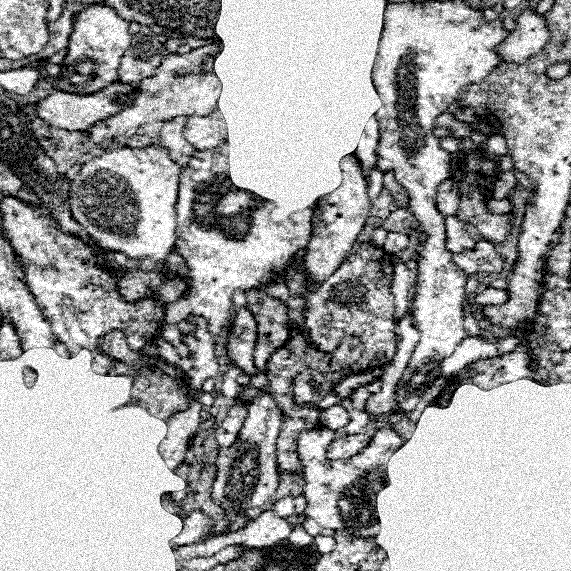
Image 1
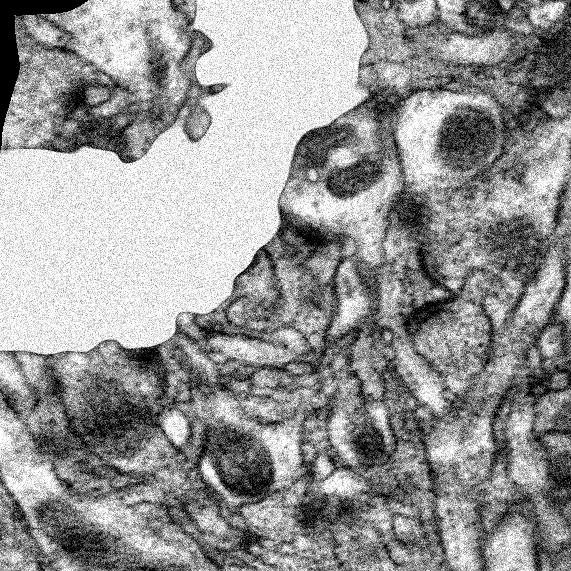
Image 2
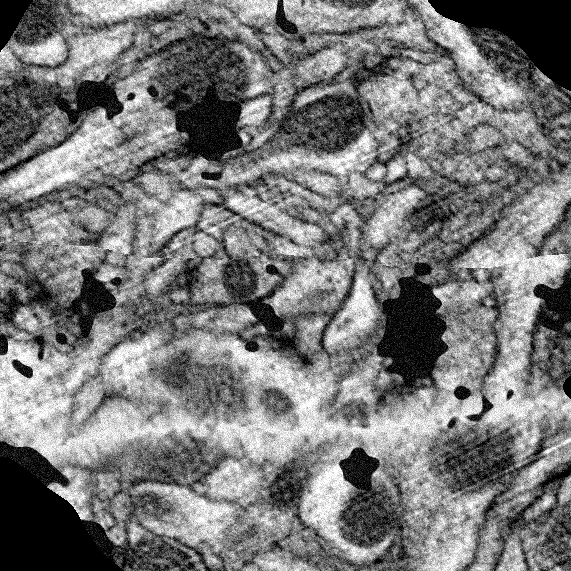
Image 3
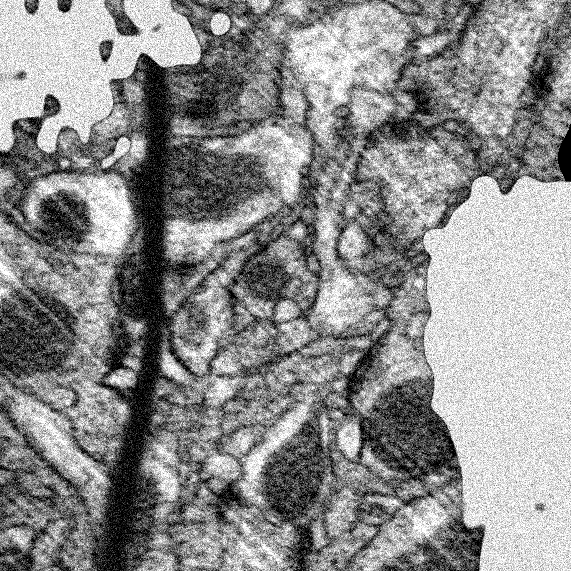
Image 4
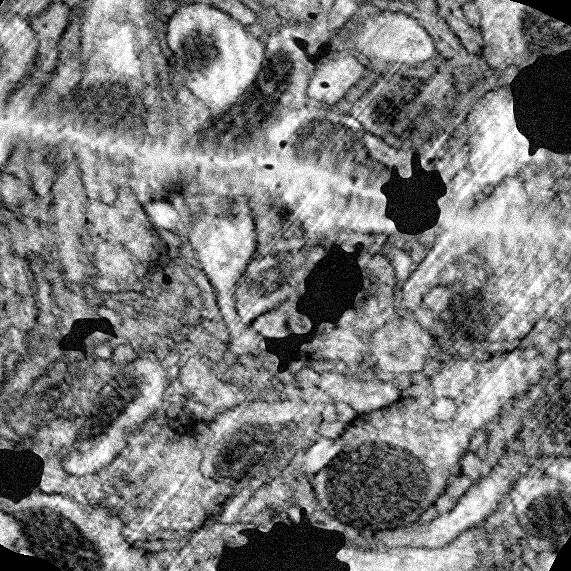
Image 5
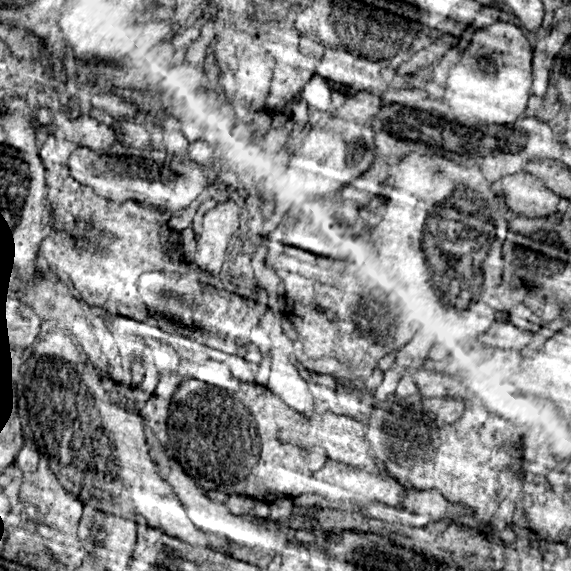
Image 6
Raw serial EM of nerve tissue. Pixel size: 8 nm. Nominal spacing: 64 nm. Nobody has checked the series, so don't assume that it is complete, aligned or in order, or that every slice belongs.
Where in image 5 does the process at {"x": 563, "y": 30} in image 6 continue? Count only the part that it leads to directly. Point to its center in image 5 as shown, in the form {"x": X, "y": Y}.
{"x": 238, "y": 12}

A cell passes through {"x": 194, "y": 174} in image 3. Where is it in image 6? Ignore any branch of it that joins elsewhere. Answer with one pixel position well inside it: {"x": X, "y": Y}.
{"x": 189, "y": 316}

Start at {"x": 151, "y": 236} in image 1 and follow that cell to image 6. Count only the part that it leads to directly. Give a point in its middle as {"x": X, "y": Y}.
{"x": 492, "y": 85}

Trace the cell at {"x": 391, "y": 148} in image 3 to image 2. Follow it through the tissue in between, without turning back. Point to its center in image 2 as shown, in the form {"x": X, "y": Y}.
{"x": 294, "y": 497}

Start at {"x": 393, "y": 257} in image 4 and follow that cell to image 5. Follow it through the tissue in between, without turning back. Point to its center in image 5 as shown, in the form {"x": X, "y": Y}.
{"x": 432, "y": 324}

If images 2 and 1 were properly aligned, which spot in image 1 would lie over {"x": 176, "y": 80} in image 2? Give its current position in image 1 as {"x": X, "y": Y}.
{"x": 388, "y": 108}

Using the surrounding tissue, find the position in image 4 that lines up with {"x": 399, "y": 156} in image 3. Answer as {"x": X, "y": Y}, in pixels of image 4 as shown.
{"x": 214, "y": 510}

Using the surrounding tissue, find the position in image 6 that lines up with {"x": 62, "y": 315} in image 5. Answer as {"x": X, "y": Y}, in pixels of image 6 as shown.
{"x": 177, "y": 64}

